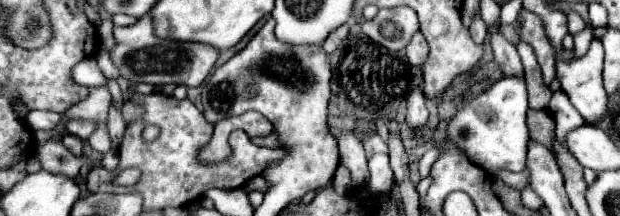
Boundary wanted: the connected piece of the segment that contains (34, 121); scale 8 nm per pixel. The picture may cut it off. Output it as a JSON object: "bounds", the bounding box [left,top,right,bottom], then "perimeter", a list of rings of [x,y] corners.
{"bounds":[26,110,60,130],"perimeter":[[[32,110],[28,116],[26,116],[26,124],[32,128],[32,130],[50,130],[58,124],[60,120],[60,114],[52,114],[52,112],[40,112],[40,110]]]}

